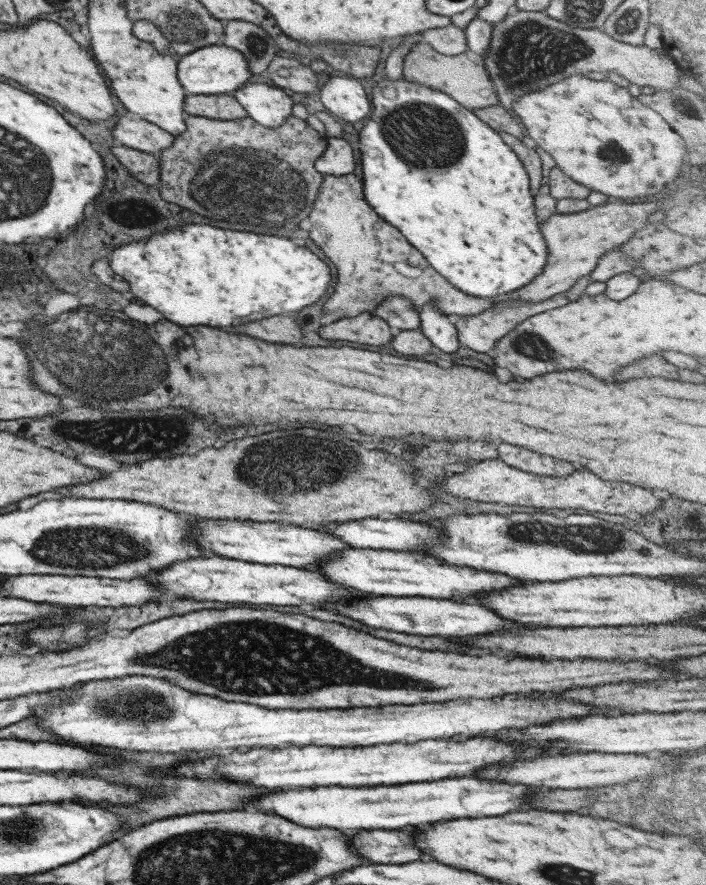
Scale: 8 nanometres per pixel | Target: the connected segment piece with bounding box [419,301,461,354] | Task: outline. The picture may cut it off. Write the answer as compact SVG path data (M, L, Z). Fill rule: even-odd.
M432 301L422 306L419 313L421 318L420 330L430 339L434 346L444 352L455 352L461 345L455 324L452 324Z

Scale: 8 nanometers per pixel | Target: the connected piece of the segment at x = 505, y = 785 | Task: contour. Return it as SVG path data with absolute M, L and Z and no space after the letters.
M475 776L444 778L436 782L414 782L400 786L378 788L310 787L266 794L254 801L258 810L270 810L298 826L306 828L364 828L364 830L396 830L402 826L420 826L428 822L452 818L480 818L500 816L518 810L532 790L525 784L499 780L482 780Z

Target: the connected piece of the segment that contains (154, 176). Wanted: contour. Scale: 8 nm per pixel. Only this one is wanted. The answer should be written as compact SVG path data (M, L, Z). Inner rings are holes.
M116 144L111 151L133 177L144 184L159 186L161 162L158 154L145 153L122 144Z

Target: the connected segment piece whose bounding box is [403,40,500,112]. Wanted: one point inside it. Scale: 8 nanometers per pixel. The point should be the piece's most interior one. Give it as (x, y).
(466, 80)

